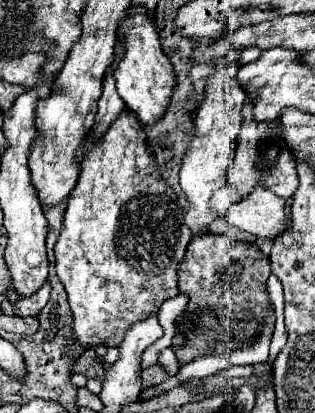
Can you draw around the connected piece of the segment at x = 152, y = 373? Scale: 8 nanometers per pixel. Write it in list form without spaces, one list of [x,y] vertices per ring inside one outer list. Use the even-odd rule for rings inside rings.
[[[154,364],[146,370],[142,370],[142,390],[152,388],[152,386],[160,386],[166,378],[170,378],[170,374],[162,368],[162,364]]]

